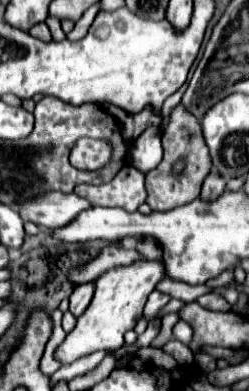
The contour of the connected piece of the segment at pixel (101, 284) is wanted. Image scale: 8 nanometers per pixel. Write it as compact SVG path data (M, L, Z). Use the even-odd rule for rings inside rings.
M141 260L141 264L131 264L129 268L115 268L105 272L95 282L95 296L89 308L77 318L77 326L67 334L63 344L57 348L55 358L61 364L71 364L83 356L89 356L97 350L117 350L123 346L123 334L133 330L137 320L143 314L147 296L155 290L155 284L163 278L163 264Z

